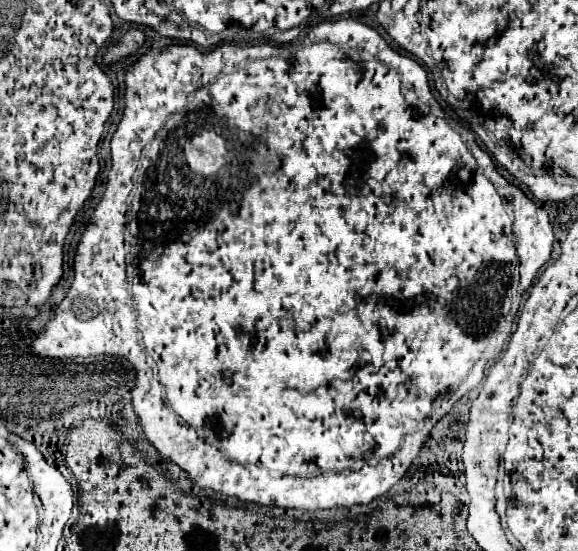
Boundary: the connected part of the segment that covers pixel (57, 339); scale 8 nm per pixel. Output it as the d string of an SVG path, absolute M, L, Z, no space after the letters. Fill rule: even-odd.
M350 17L348 19L336 19L336 21L324 21L320 25L315 25L308 36L314 43L318 43L322 47L314 45L310 49L308 45L304 45L300 41L286 43L286 45L270 45L269 41L265 40L251 45L244 45L241 42L225 42L226 45L220 45L216 51L212 49L209 50L210 53L202 53L194 45L168 45L168 47L164 47L160 51L158 49L148 51L144 57L140 57L134 65L130 65L126 69L126 107L124 107L124 117L118 123L118 129L116 129L116 133L112 135L112 141L110 141L110 147L112 147L112 171L108 175L106 193L104 193L102 201L98 203L98 207L96 207L96 211L92 215L90 227L86 229L86 233L82 235L82 239L78 243L76 259L74 259L76 275L74 275L74 283L70 287L70 293L56 307L54 317L44 325L42 333L34 339L32 347L34 347L34 351L40 357L46 357L46 359L72 360L98 355L126 357L130 361L130 365L134 367L134 371L136 371L136 381L134 381L134 389L130 391L130 395L132 395L134 413L138 417L138 423L142 427L144 437L158 449L158 453L162 455L164 461L174 463L180 469L184 469L188 473L188 477L196 485L210 487L210 489L214 489L218 493L224 493L228 497L236 497L240 501L250 501L250 503L258 503L258 505L270 505L270 507L282 507L282 509L322 511L322 509L336 509L336 507L368 505L374 499L378 499L380 495L384 495L394 483L398 483L404 477L404 473L410 469L414 459L420 455L424 443L430 439L430 433L432 433L434 425L444 415L450 413L454 403L459 401L469 391L482 389L482 383L488 374L487 372L499 360L500 355L502 355L502 349L504 349L504 343L506 343L506 339L512 333L512 327L514 327L520 303L522 303L522 295L533 284L534 275L540 271L540 267L544 267L550 261L552 243L554 243L554 231L552 231L552 225L550 225L550 219L548 219L546 211L542 207L538 207L532 199L528 199L524 191L520 191L516 185L512 185L498 172L493 159L487 151L484 151L476 143L475 136L470 129L463 127L445 113L445 110L431 92L426 71L414 59L410 59L406 55L400 55L398 51L394 51L380 37L378 31L374 31L372 27L364 25L362 21L350 19ZM168 207L172 207L172 209L188 209L188 213L176 213L176 217L184 215L188 219L186 221L188 229L190 229L190 223L192 223L192 229L188 233L184 229L186 223L182 225L180 219L178 219L176 225L170 225L170 229L168 229L170 235L166 235L164 219L168 221ZM140 225L154 225L156 227L156 241L160 241L160 245L152 245L152 253L148 253L148 257L144 257L140 261L135 275L136 281L132 281L130 278L132 275L128 273L128 267L132 263L132 259L134 259L132 251L138 255L142 249L141 239L145 238L145 235L140 232ZM480 271L482 271L480 289L472 289L472 275L480 277Z

